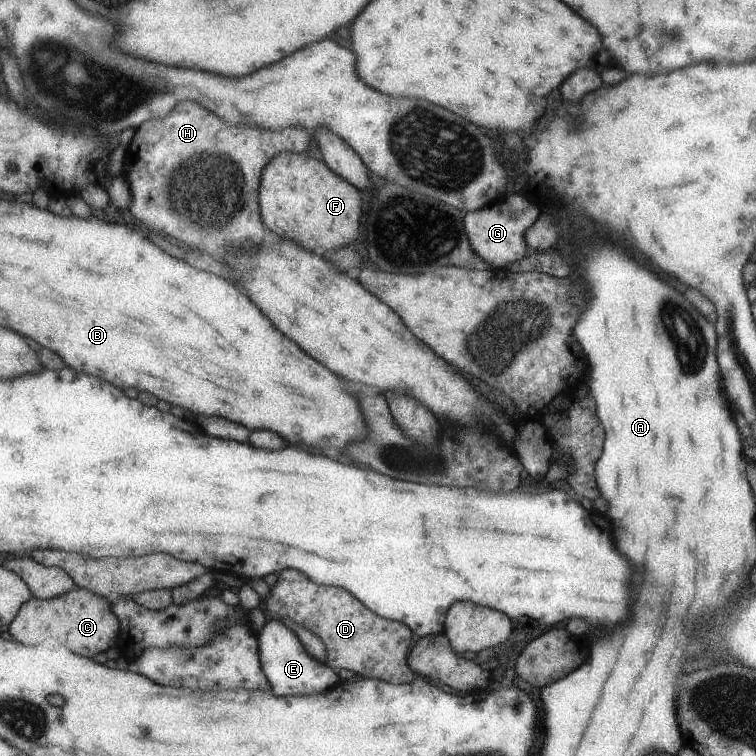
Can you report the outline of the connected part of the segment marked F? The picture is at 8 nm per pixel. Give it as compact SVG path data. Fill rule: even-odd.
M279 153L269 161L260 178L259 208L260 217L273 234L291 238L315 252L357 242L361 222L365 222L365 194L333 174L321 158L304 153Z

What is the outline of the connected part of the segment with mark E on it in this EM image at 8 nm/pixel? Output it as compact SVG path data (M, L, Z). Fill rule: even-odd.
M266 618L265 624L257 633L259 657L271 690L277 697L309 695L320 693L338 684L337 671L327 663L319 662L304 649L297 634L283 621Z

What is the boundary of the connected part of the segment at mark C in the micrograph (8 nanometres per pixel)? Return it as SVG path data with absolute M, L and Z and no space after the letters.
M75 584L73 590L61 594L59 598L45 600L32 596L21 605L16 617L7 626L7 631L23 646L37 644L49 637L57 639L73 654L91 658L99 652L105 653L108 648L114 647L119 632L119 620L116 614L113 614L110 599L101 598Z

